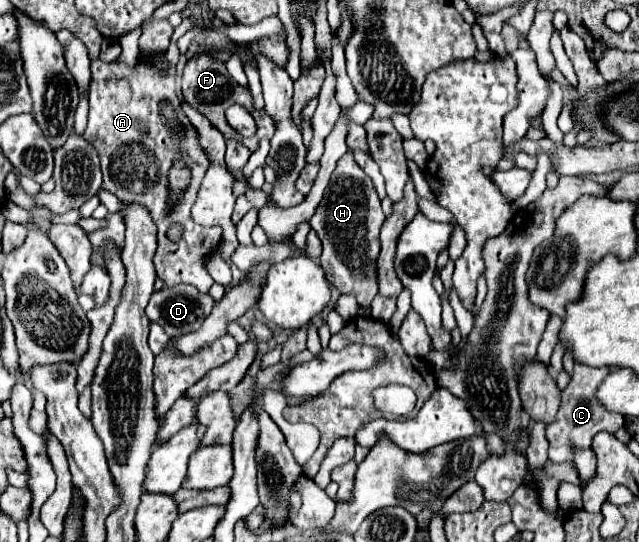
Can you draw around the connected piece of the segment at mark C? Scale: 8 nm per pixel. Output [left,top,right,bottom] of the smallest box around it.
[547,361,623,463]

